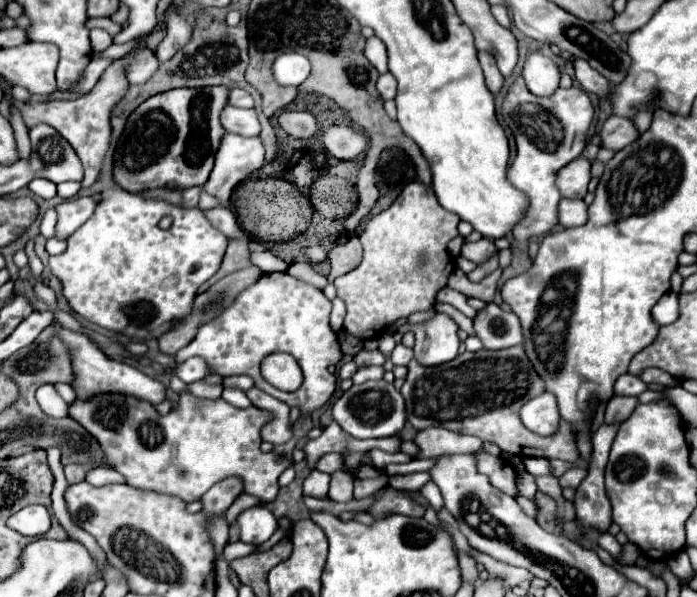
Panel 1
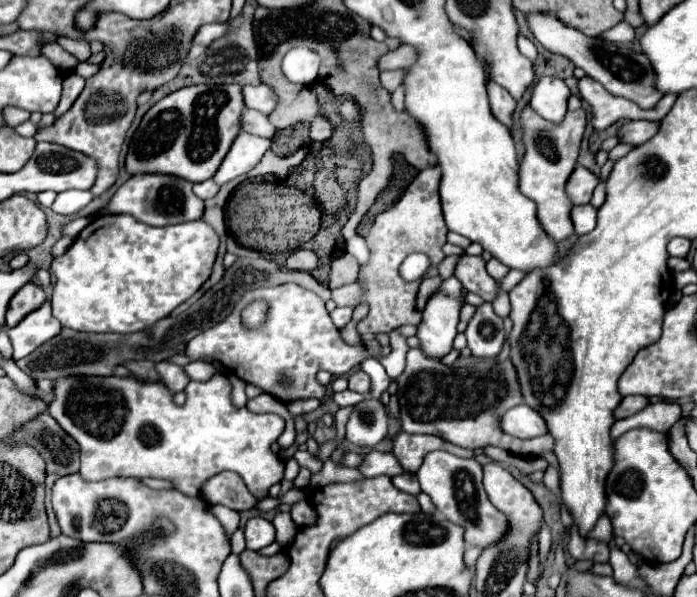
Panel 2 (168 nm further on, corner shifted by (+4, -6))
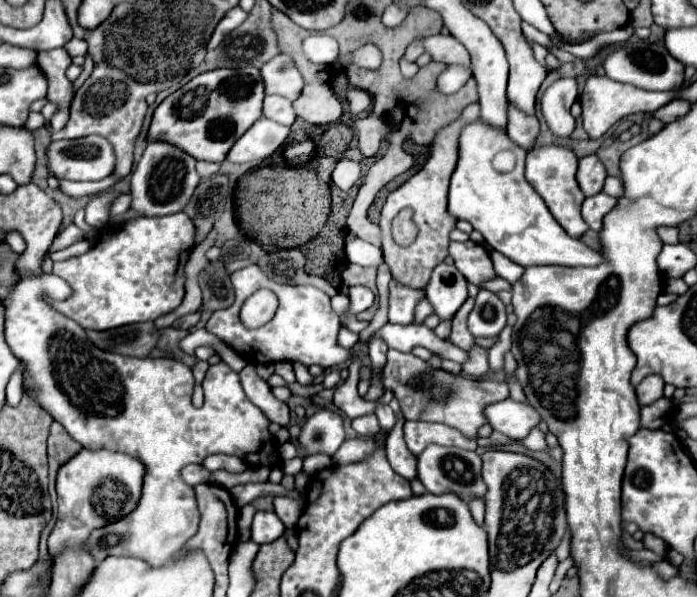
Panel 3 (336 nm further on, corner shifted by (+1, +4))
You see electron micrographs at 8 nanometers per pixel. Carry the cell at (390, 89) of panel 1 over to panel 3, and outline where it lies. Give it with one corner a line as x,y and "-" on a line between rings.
419,38
419,40
415,40
415,42
413,42
413,44
411,44
411,46
405,50
405,56
403,56
403,58
405,58
407,62
415,62
415,60
417,60
417,58
419,58
419,56
425,52
421,42
423,42
423,40

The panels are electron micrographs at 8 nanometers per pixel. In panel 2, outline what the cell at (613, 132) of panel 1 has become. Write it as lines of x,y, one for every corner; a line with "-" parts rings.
638,120
638,122
628,122
620,128
618,138
622,142
640,146
644,142
648,142
660,128
660,122
648,122
648,120

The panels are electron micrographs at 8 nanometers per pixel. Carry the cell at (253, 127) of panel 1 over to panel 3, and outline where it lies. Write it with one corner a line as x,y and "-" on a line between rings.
267,96
263,104
263,116
275,122
281,122
285,126
291,126
295,122
295,112
289,100
281,96

